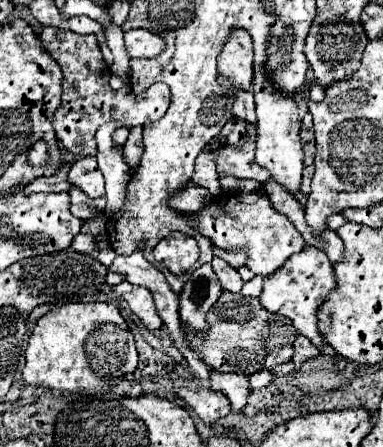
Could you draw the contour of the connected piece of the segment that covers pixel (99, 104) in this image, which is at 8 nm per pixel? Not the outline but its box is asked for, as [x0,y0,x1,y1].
[41,26,169,156]

